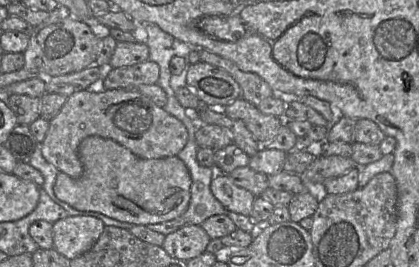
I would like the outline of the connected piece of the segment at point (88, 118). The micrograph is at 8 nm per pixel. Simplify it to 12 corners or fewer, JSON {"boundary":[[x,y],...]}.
{"boundary":[[134,89],[68,96],[41,154],[79,178],[78,147],[114,140],[144,159],[177,156],[184,124]]}

